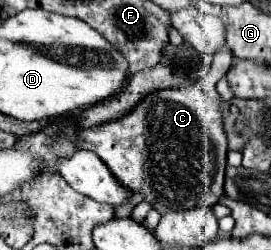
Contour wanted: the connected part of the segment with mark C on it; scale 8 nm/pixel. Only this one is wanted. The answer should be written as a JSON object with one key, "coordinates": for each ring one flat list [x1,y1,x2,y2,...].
{"coordinates":[[219,51,213,57,211,73,199,83,151,93,127,117,81,131,75,145,97,153,117,181,133,195,141,193,161,215,171,209,213,207,223,193,227,167,227,137,223,133,221,99,215,83,229,71,231,63,231,51]]}

